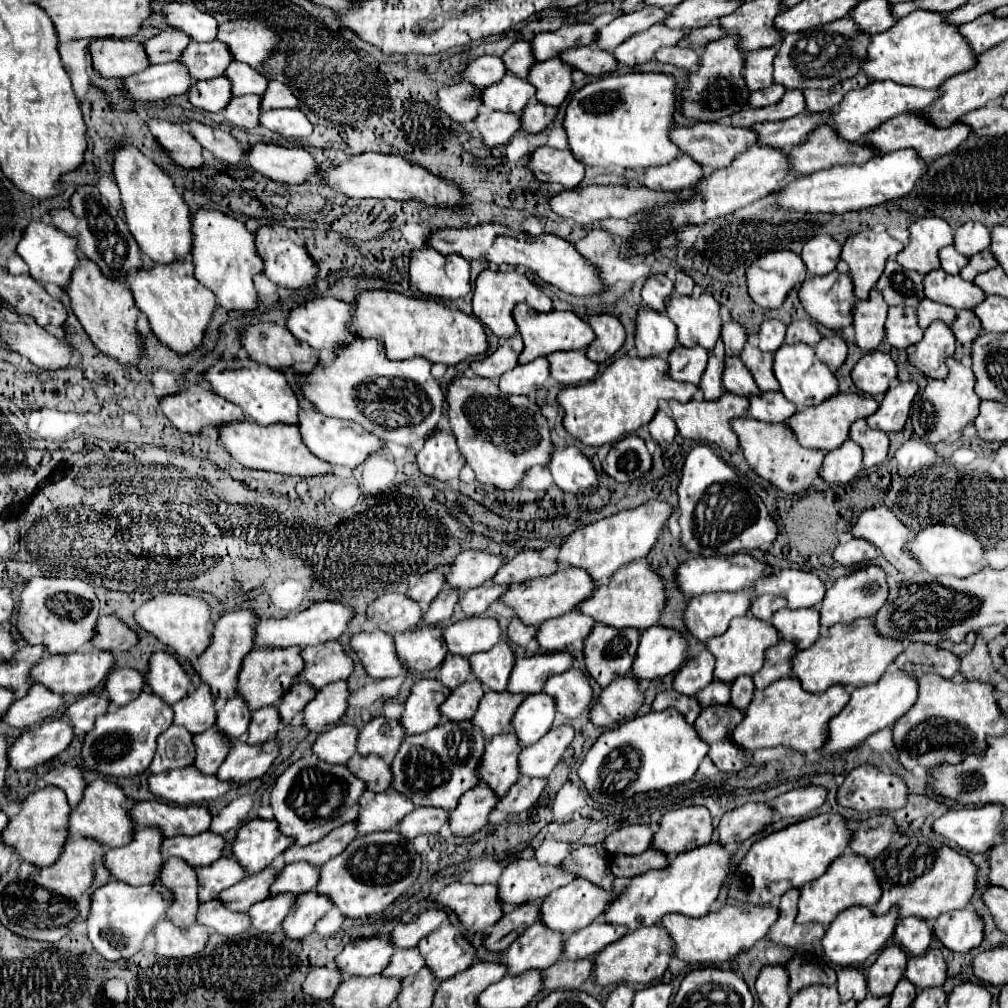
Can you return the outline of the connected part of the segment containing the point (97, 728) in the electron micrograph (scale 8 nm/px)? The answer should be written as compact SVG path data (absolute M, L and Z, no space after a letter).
M143 691L137 699L129 701L121 709L107 711L95 719L93 729L85 735L81 743L81 761L83 769L107 775L107 777L135 777L147 771L153 751L157 747L157 735L173 723L171 707L165 707L157 695Z

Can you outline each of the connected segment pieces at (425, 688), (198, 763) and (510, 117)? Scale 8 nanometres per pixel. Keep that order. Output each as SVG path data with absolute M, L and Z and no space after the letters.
M421 679L415 683L399 719L405 735L419 735L437 727L441 719L441 715L437 715L437 707L445 701L445 695L449 695L449 691L445 691L437 679Z
M211 727L199 735L193 735L193 745L195 745L195 761L193 767L199 769L203 775L213 775L217 767L221 765L221 759L225 759L225 743L221 743L221 737L217 735L217 729Z
M481 107L477 117L473 119L477 131L481 133L481 141L485 147L493 149L501 143L507 145L509 139L519 131L519 115L513 113L501 113L501 111L489 111L487 107Z

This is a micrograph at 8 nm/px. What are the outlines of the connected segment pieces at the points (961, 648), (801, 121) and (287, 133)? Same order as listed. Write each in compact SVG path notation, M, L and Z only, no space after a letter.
M969 633L962 643L956 644L952 643L949 640L943 640L938 644L938 647L950 650L957 656L968 653L973 648L973 643L975 643L975 633Z
M801 113L801 115L797 115L793 119L785 119L785 121L759 123L757 127L751 127L751 131L757 133L759 145L789 151L791 147L801 143L801 139L805 139L805 135L813 127L817 127L817 123L821 123L821 121L829 121L829 113L825 113L825 115L805 115L805 113Z
M273 109L261 113L259 125L283 137L293 137L293 139L309 137L313 131L313 125L305 119L305 115L299 109Z

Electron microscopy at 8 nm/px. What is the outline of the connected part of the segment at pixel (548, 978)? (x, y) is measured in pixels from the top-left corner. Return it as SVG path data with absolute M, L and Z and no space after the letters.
M559 959L555 965L543 971L543 993L559 991L559 989L577 989L583 981L589 979L589 971L593 971L593 959L581 959L581 963L565 963Z

